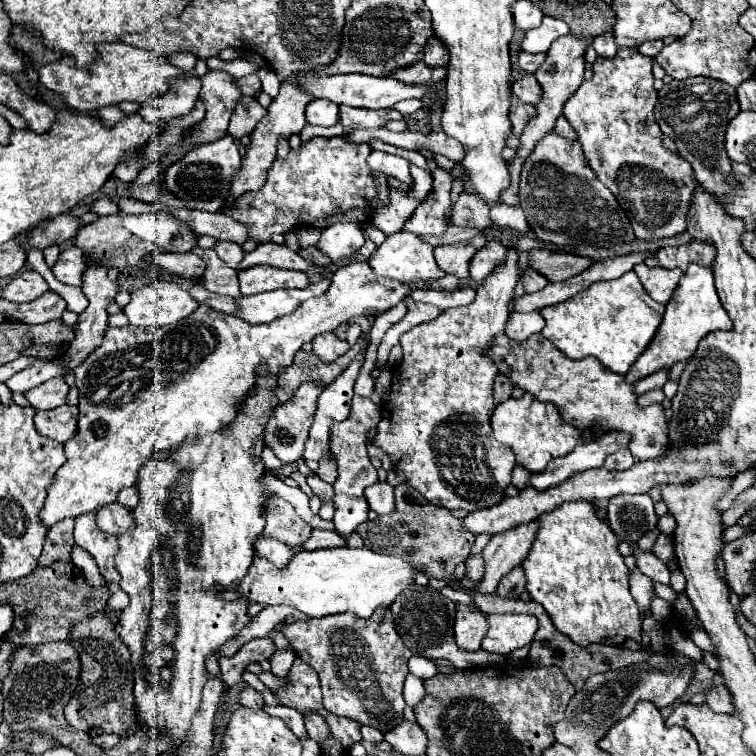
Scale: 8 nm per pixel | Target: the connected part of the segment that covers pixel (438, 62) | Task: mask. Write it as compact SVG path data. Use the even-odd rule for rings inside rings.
M437 36L429 38L429 42L425 46L423 60L429 66L447 66L449 64L449 52L445 50L445 44Z

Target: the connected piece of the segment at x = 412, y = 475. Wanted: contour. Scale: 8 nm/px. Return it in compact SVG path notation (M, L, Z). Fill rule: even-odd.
M509 246L505 260L477 288L477 298L469 306L449 308L437 320L415 326L401 336L403 360L393 368L393 386L389 400L381 410L375 446L389 454L393 466L407 476L407 484L417 488L431 504L449 510L475 512L501 502L503 492L511 482L515 456L509 448L503 448L493 440L489 424L495 410L493 380L497 376L497 366L485 356L485 348L489 348L493 338L505 330L509 318L507 306L513 300L513 288L519 282L519 276L519 252Z

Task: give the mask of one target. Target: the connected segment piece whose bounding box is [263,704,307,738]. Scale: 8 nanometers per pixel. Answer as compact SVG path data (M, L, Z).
M277 704L277 706L263 706L263 710L265 710L267 714L271 714L271 716L275 716L275 718L281 718L281 720L293 730L295 736L303 738L303 736L307 734L305 724L303 724L303 716L301 716L297 710L287 708L287 706L279 706L279 704Z

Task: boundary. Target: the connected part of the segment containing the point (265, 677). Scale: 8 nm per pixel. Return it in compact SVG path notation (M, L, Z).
M261 672L261 674L257 674L257 676L259 676L259 680L261 680L269 690L277 690L277 688L285 686L285 680L279 680L279 678L273 676L271 672Z

